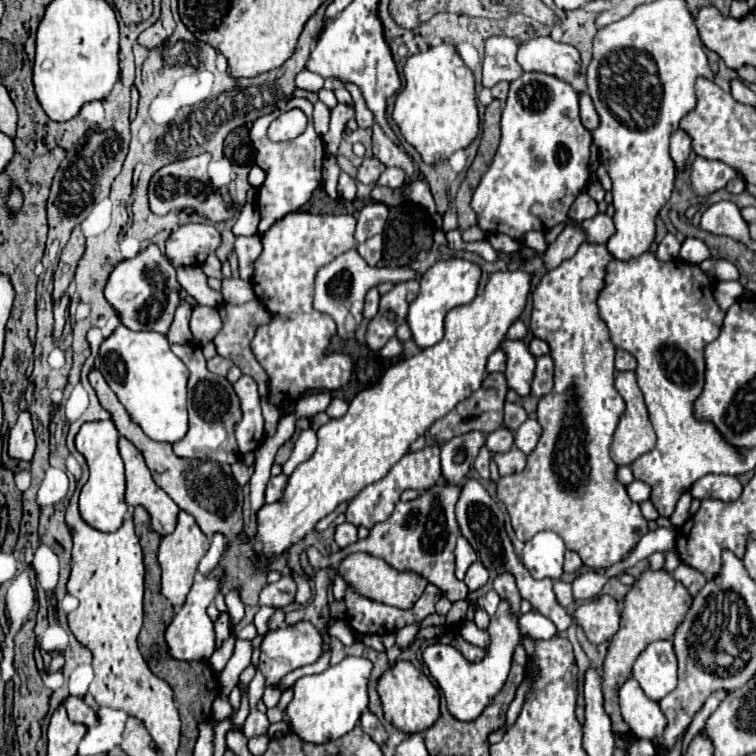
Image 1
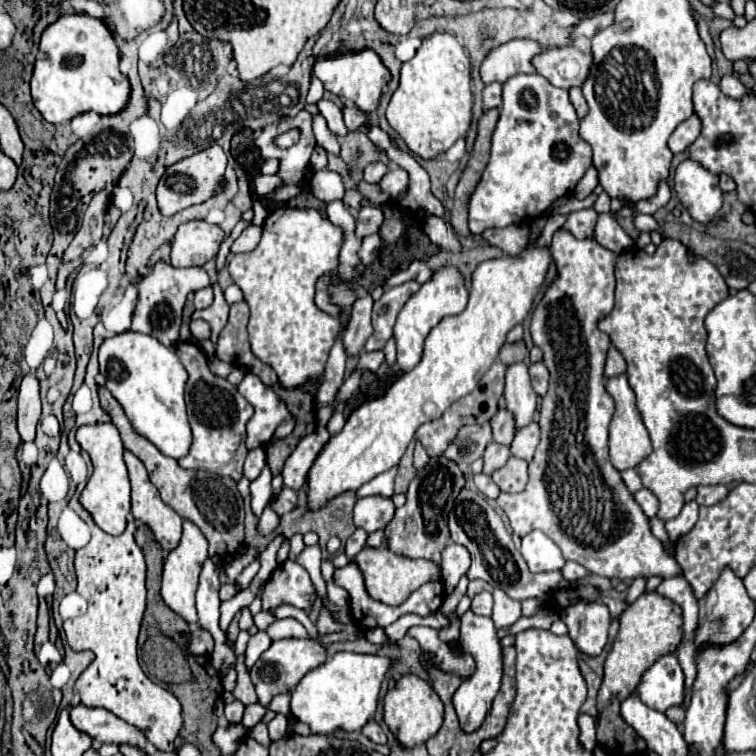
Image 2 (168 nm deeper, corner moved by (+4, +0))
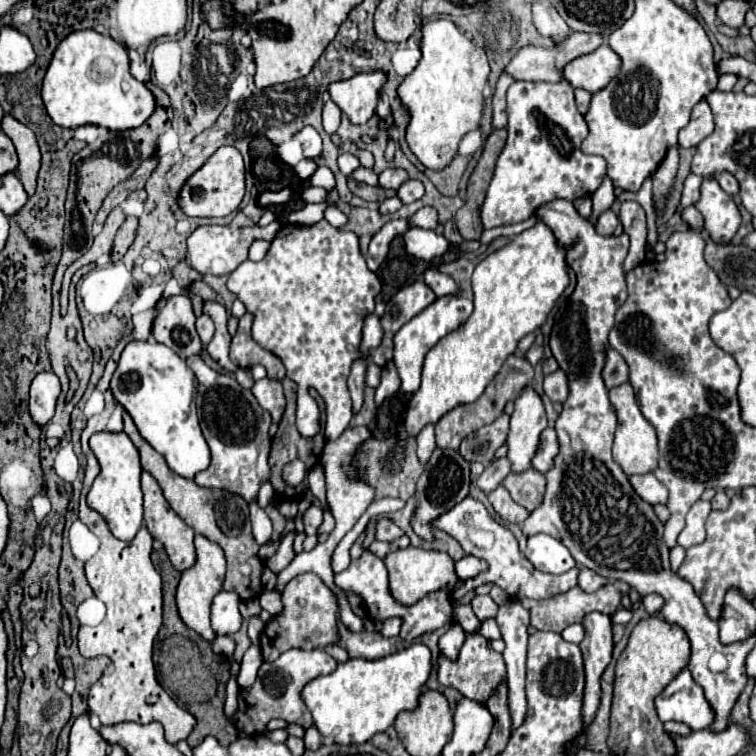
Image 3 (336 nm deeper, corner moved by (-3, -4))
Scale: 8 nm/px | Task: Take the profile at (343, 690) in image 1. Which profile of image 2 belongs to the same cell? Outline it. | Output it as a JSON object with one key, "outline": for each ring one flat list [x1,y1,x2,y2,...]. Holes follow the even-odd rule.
{"outline":[[338,652,296,684,292,690,290,710,300,722,310,726,312,734,334,734,336,730,356,732,374,716,380,682,388,670,390,658,376,654]]}

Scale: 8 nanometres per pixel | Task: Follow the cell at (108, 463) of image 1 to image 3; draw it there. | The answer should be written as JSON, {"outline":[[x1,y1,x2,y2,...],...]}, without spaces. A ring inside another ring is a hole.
{"outline":[[125,432,93,434,89,440,89,446,91,446,95,458,99,460,101,472,95,478,95,482,87,494,87,504,89,504,89,508,97,510,105,518,105,522,109,524,109,530,113,532,115,538,133,540,143,522,143,492,141,492,141,472,143,470,141,470,141,462,139,462,139,452]]}

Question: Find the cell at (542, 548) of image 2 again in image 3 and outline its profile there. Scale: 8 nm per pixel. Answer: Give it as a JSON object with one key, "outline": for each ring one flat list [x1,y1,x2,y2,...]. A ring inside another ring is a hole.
{"outline":[[547,534,529,536,525,556,537,570,549,574,563,574,575,566,571,552,559,540]]}

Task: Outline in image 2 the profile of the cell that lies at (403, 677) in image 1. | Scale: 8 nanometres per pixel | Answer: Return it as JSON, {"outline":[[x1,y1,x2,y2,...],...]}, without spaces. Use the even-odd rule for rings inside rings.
{"outline":[[414,674,400,676,396,686,388,688,384,696,384,722,390,728,390,732,398,738,398,742,404,744,406,748,424,744,428,738,432,738,442,726,442,716,444,716,444,706,438,694,432,690,432,686,426,680]]}

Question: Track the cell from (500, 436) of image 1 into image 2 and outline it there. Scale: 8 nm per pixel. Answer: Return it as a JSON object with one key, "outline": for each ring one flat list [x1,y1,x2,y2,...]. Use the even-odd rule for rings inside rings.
{"outline":[[490,442,484,450,484,474,492,474,494,470,502,468,510,458,510,448,498,442]]}

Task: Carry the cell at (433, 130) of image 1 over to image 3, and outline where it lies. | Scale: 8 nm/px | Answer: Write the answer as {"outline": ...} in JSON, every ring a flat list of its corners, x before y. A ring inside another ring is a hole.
{"outline":[[445,18,421,28,421,54,417,68,399,84,399,96,411,114,407,142,413,154,425,168,441,170,457,154,461,138,479,128,483,88,491,68,485,50]]}

